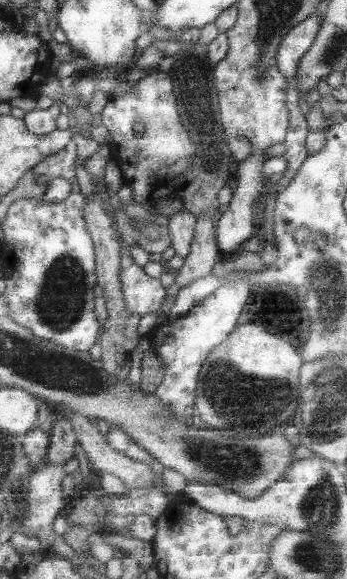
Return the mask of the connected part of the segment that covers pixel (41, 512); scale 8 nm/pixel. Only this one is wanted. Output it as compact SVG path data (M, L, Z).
M67 461L67 463L59 463L59 465L46 465L44 467L37 468L29 476L29 487L27 497L27 507L21 518L21 524L25 529L26 535L32 537L35 535L40 541L41 552L46 554L57 554L64 558L69 558L72 563L80 563L84 559L84 554L76 553L66 541L64 541L63 535L58 535L54 531L54 521L58 519L60 511L66 507L66 497L64 497L64 491L62 491L62 479L66 477L66 474L70 472L73 466L73 461Z

